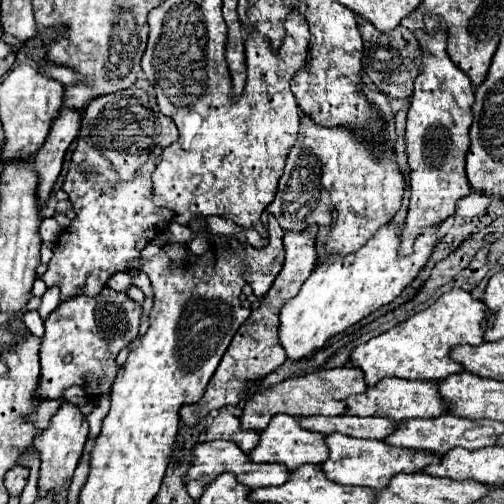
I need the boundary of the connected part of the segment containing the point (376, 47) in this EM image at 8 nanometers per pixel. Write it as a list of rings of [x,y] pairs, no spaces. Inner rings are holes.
[[[368,20],[360,24],[360,34],[364,40],[364,50],[362,50],[362,70],[366,78],[380,90],[386,92],[390,98],[408,98],[412,94],[412,82],[418,76],[418,70],[414,66],[414,58],[420,54],[418,40],[412,30],[404,28],[394,28],[392,32],[378,32],[374,24]]]

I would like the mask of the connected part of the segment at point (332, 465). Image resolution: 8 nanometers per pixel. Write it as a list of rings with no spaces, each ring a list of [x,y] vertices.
[[[330,434],[324,438],[328,446],[328,460],[320,464],[326,478],[338,484],[350,484],[350,486],[368,486],[368,488],[382,488],[388,484],[388,480],[398,472],[422,472],[428,464],[440,458],[436,454],[410,450],[410,448],[396,448],[388,446],[382,440],[362,440],[362,438],[350,438],[346,434]]]

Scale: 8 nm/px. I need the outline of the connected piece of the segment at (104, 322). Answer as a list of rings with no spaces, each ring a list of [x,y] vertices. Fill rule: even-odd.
[[[104,286],[98,296],[72,296],[58,304],[58,308],[44,320],[46,334],[42,338],[40,362],[42,376],[38,396],[60,398],[62,390],[78,384],[90,398],[110,392],[118,366],[116,356],[136,336],[142,308],[128,298],[126,292],[114,292]]]

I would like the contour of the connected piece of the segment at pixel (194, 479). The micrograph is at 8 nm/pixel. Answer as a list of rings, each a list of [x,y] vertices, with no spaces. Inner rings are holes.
[[[212,440],[212,442],[202,442],[192,446],[190,450],[190,464],[188,464],[188,472],[184,478],[186,490],[188,494],[198,500],[202,496],[202,488],[206,484],[210,484],[218,474],[224,472],[232,472],[240,484],[244,484],[246,488],[260,488],[260,486],[280,486],[288,480],[288,470],[280,464],[254,464],[248,460],[248,456],[234,444],[234,442],[224,442],[224,440]]]

